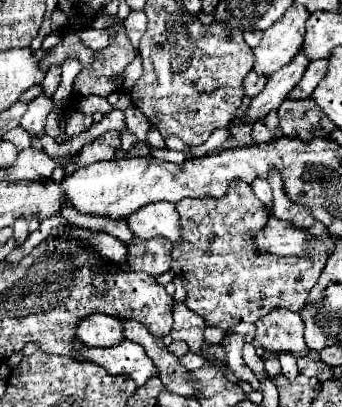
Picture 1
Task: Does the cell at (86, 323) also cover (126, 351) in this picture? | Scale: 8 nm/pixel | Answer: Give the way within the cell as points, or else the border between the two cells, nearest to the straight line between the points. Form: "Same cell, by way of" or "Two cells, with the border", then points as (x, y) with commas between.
Two cells, with the border (84, 345), (88, 347), (97, 348), (112, 348), (113, 346), (118, 346), (119, 344), (121, 344), (121, 342), (124, 342), (126, 339)

